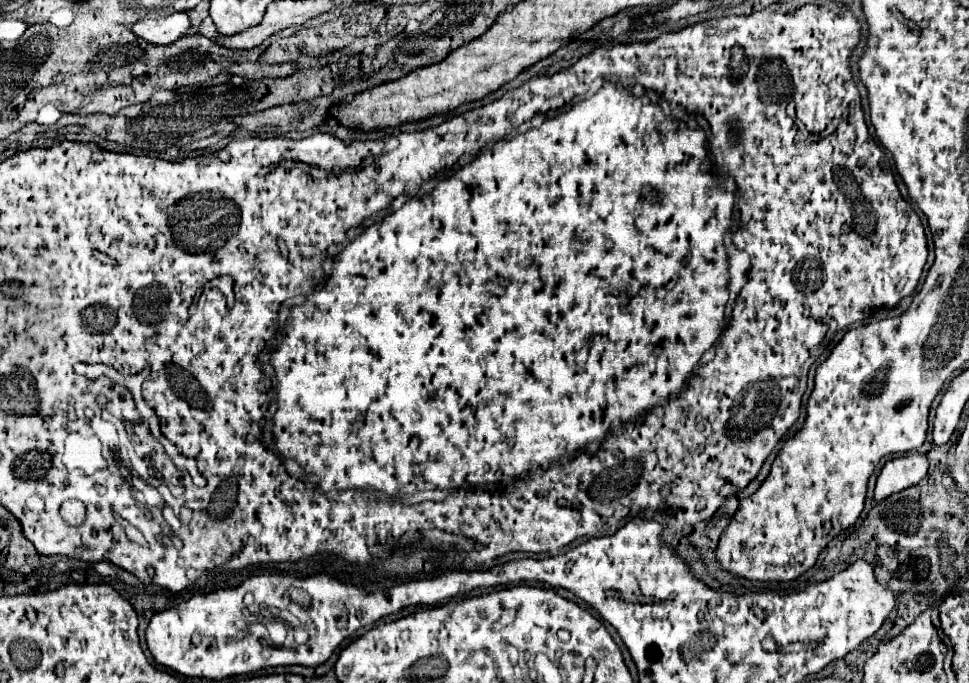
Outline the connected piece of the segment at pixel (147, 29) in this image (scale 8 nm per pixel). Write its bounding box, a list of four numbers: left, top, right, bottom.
[130,12,190,44]

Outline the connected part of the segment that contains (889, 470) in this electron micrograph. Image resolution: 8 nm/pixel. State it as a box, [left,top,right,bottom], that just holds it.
[874,454,928,502]

